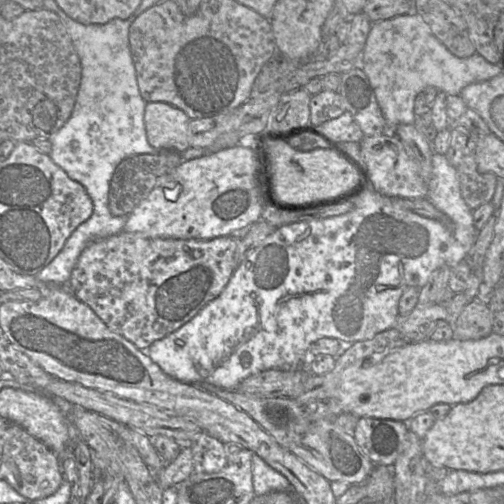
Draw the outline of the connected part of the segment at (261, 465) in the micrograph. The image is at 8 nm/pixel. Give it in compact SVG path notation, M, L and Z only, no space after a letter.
M252 455L252 481L255 495L269 492L291 492L290 482L279 472L270 467L261 457Z

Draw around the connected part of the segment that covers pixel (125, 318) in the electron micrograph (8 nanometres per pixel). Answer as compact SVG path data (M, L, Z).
M121 231L89 244L80 254L71 273L68 289L88 305L113 332L140 350L173 333L217 298L229 282L238 262L236 237L212 239L148 238Z

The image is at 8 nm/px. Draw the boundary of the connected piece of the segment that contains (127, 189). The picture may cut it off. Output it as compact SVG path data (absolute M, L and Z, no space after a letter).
M159 150L156 154L131 156L115 168L109 187L108 206L114 216L128 216L133 209L152 191L160 177L172 172L182 162L180 152Z

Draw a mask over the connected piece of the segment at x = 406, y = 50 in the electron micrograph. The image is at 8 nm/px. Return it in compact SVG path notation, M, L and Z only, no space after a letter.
M415 12L373 23L360 57L359 66L368 77L382 114L388 126L394 129L394 134L398 125L415 122L415 98L427 87L434 87L447 95L459 95L466 86L490 80L503 72L498 63L491 64L477 53L468 58L454 56L433 35L422 17Z

